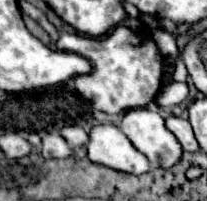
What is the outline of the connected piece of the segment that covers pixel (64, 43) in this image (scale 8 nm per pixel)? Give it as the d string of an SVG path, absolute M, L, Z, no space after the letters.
M117 25L111 33L89 37L81 33L63 33L57 41L61 51L79 53L91 63L91 73L75 77L75 89L93 103L95 109L105 113L123 113L151 103L165 73L165 57L149 33L135 33L129 27Z

